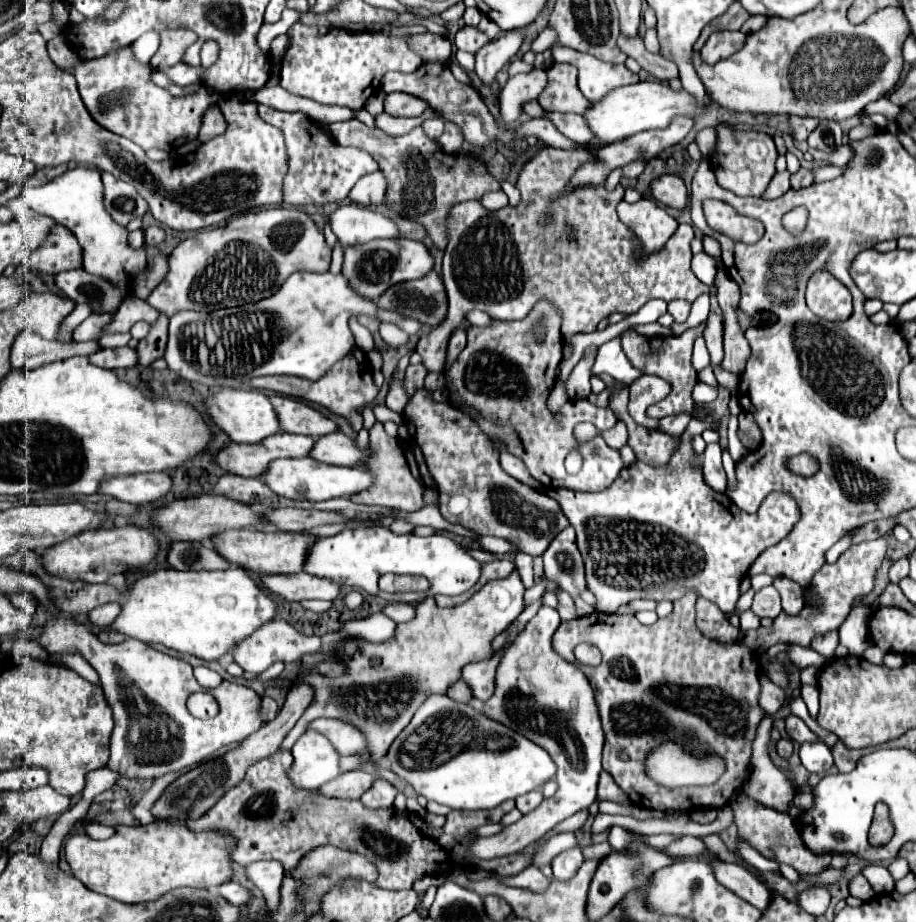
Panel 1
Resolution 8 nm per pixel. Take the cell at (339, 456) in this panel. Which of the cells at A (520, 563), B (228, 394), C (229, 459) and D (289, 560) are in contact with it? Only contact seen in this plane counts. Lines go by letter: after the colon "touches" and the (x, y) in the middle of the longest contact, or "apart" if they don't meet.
A: apart
B: apart
C: touches (311, 447)
D: apart

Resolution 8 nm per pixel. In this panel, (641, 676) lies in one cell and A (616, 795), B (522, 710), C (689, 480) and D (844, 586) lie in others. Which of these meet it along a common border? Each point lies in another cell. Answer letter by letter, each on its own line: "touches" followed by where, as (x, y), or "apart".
A: touches (617, 785)
B: touches (590, 687)
C: touches (687, 593)
D: touches (748, 648)

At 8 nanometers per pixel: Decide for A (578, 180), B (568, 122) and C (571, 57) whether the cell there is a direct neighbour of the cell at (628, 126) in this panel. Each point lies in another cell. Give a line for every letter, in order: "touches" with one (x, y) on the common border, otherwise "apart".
A: touches (651, 129)
B: touches (587, 125)
C: touches (613, 89)

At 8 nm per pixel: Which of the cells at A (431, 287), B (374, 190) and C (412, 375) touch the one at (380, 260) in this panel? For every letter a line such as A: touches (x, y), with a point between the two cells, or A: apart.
A: touches (403, 281)
B: apart
C: apart

